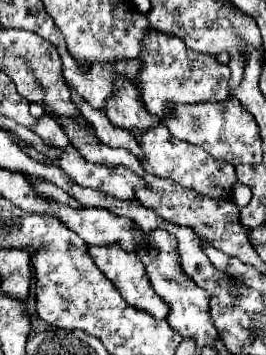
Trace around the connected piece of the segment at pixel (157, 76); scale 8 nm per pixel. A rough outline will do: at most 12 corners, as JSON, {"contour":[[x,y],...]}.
{"contour":[[149,27],[145,109],[229,97],[231,69]]}

